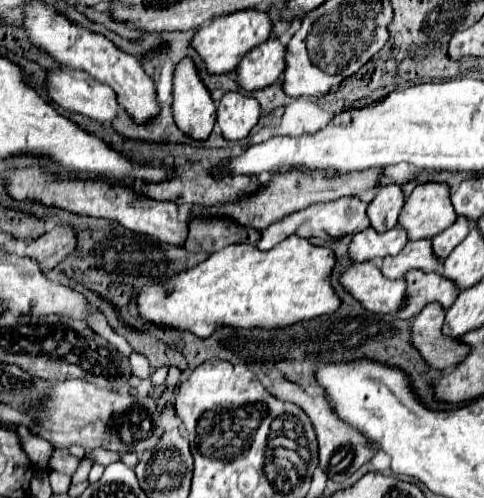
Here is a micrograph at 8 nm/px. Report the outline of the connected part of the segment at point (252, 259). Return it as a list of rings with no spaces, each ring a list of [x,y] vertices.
[[[290,235],[270,251],[258,251],[254,245],[230,245],[166,283],[142,287],[132,303],[146,323],[188,331],[200,339],[208,339],[222,325],[270,331],[334,313],[340,307],[328,281],[334,263],[330,249],[314,247],[308,239],[296,235]]]

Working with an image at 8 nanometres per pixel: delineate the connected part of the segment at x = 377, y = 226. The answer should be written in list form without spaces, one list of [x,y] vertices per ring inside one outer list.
[[[400,185],[380,187],[374,201],[368,205],[368,211],[366,211],[370,219],[370,227],[378,233],[394,229],[398,225],[398,215],[402,205],[404,205],[404,195]]]

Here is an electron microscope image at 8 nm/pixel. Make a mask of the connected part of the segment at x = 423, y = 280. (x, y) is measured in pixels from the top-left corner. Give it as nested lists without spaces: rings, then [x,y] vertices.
[[[408,271],[404,275],[404,281],[406,281],[406,301],[402,309],[396,313],[398,319],[412,319],[430,301],[438,301],[444,309],[448,309],[458,297],[454,285],[446,283],[446,279],[442,279],[438,273]]]

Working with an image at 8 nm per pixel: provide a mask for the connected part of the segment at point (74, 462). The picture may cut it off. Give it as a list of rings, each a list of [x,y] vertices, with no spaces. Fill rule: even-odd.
[[[54,449],[52,457],[48,459],[50,471],[60,471],[60,473],[66,473],[66,475],[74,475],[78,465],[80,465],[80,459],[72,457],[68,453],[68,449]]]

